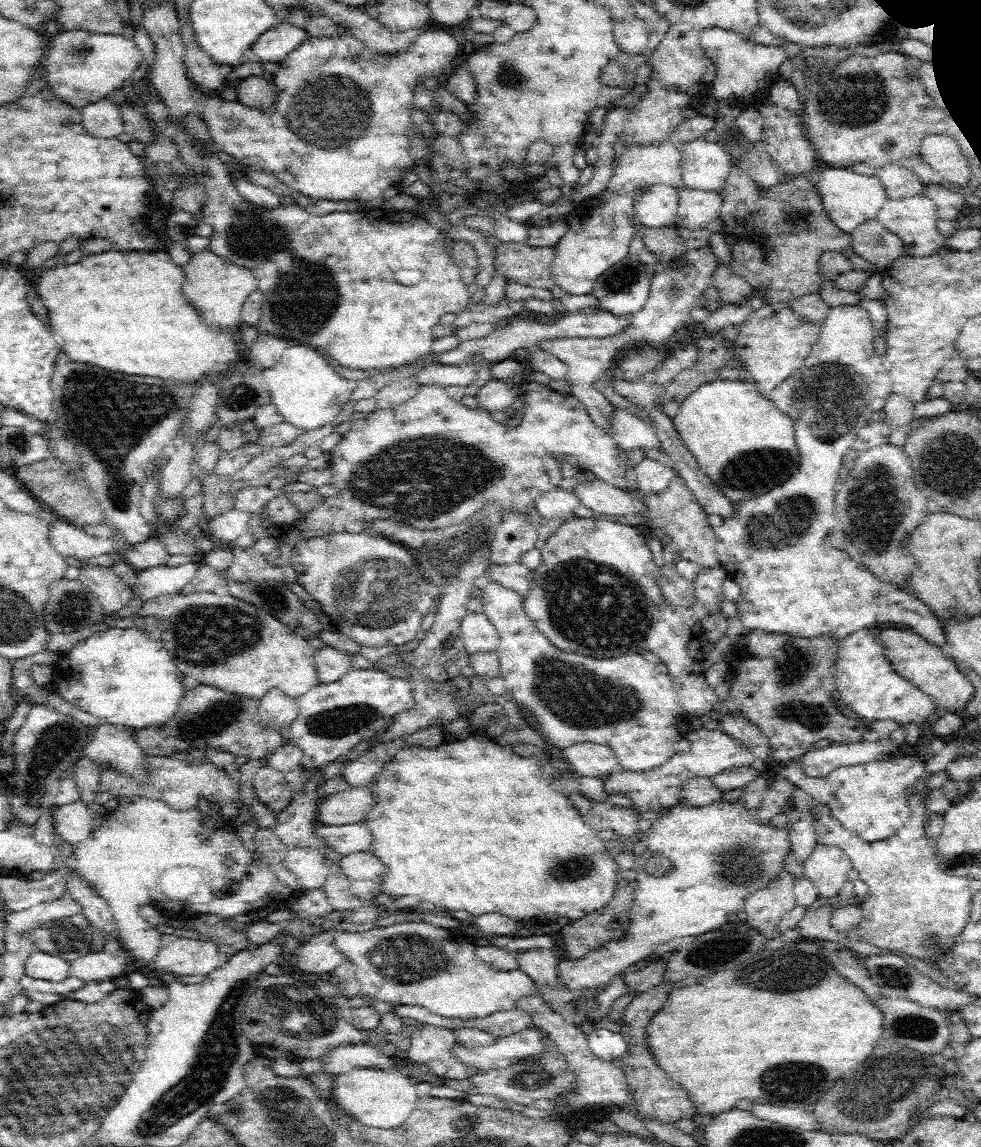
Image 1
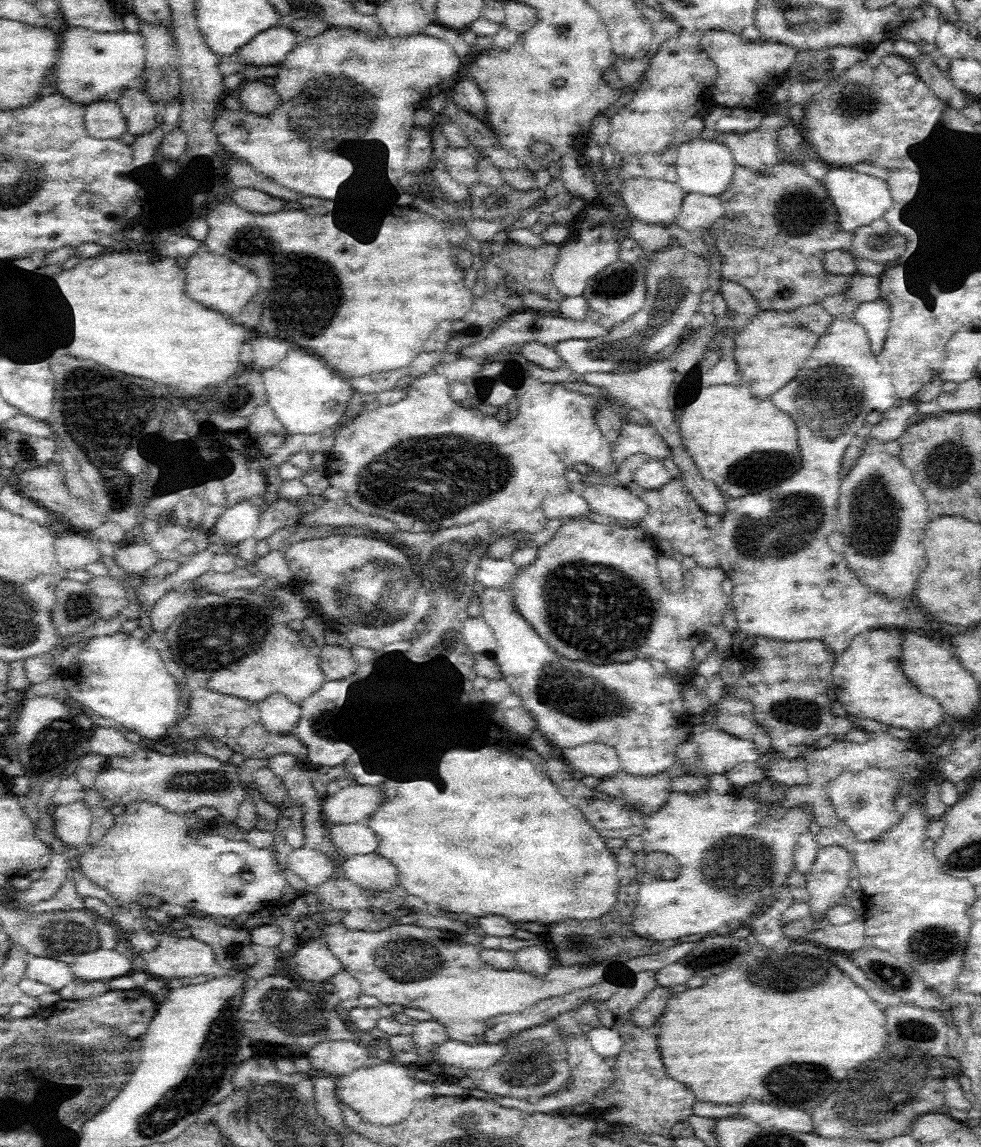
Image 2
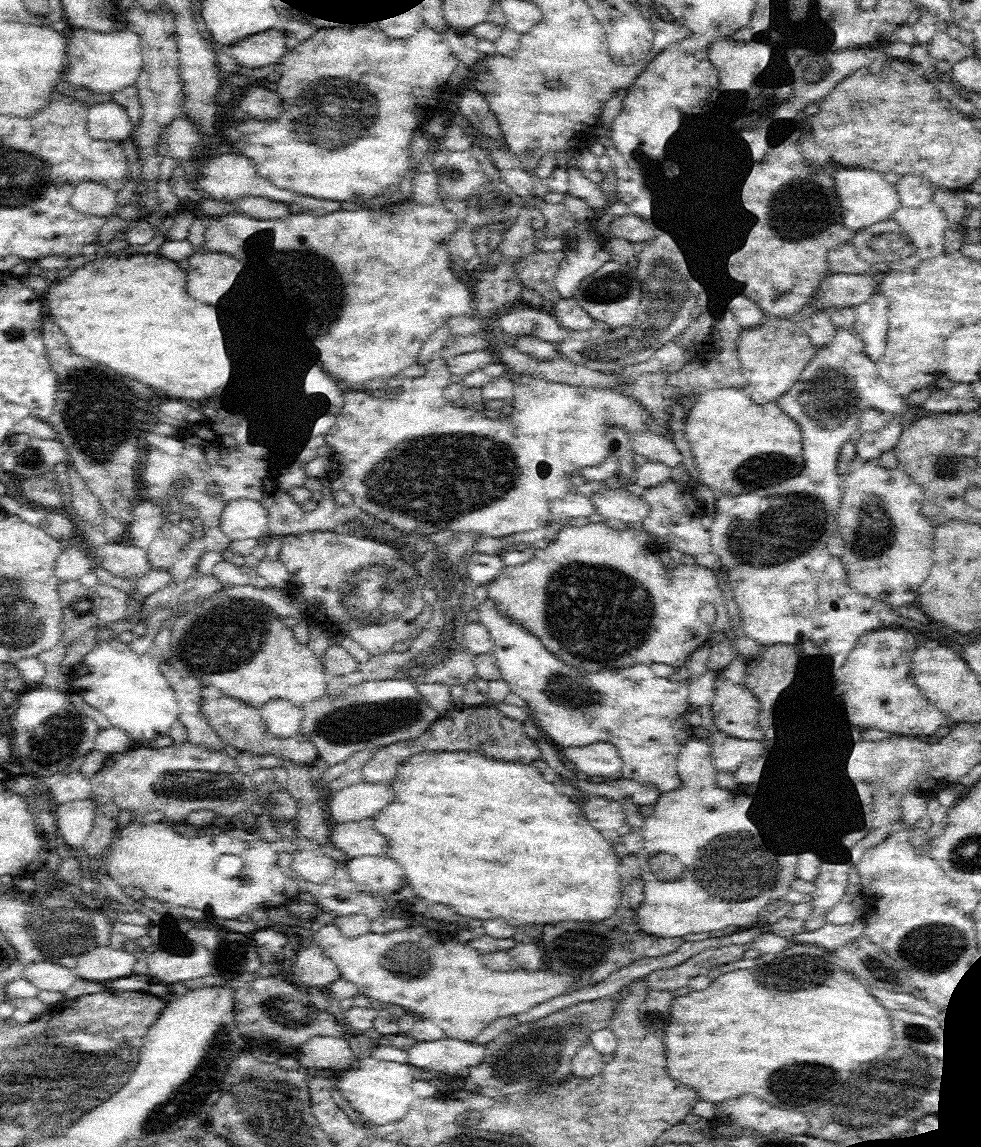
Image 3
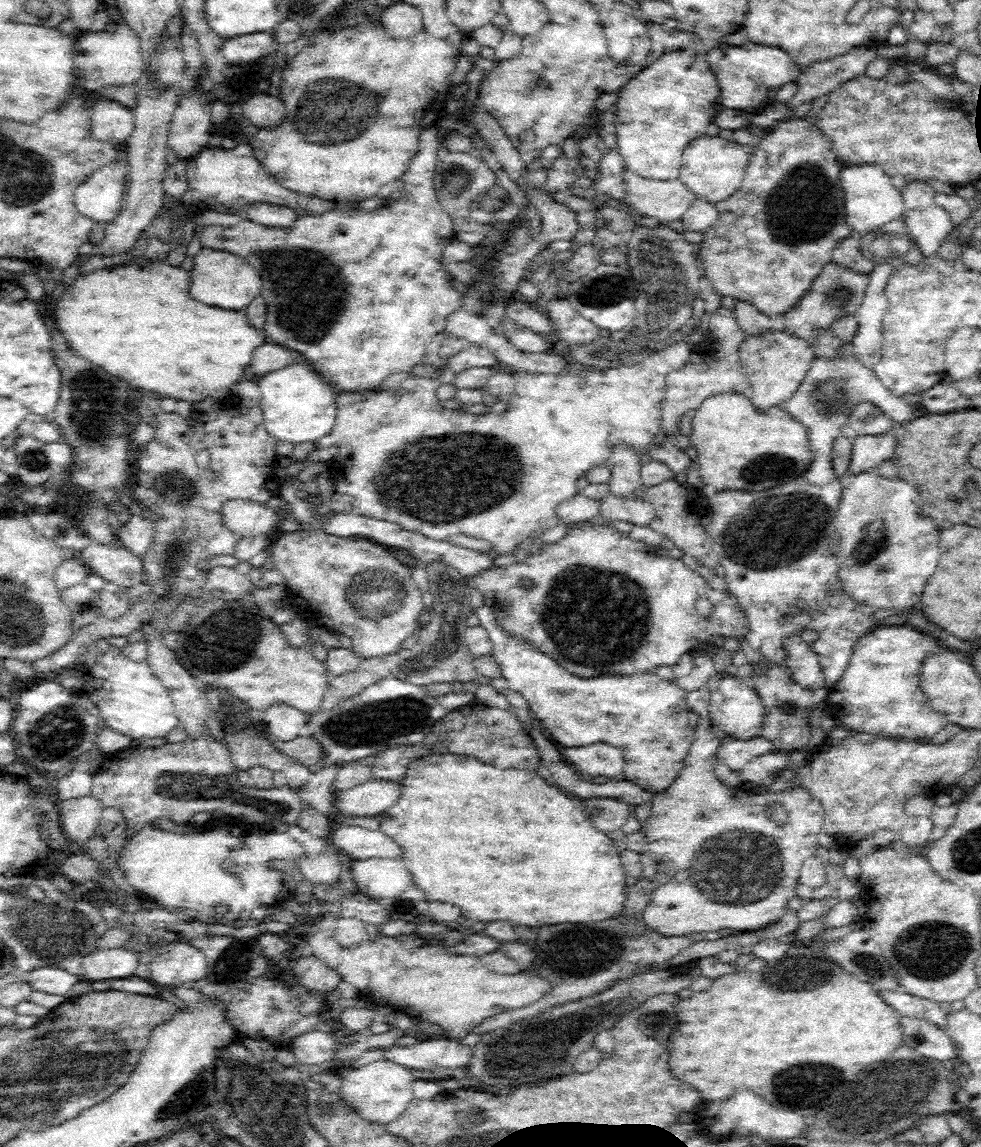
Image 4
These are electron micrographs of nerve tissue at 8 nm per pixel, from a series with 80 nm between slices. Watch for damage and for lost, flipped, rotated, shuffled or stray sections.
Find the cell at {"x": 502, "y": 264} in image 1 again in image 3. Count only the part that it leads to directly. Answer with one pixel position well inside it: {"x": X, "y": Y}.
{"x": 539, "y": 272}

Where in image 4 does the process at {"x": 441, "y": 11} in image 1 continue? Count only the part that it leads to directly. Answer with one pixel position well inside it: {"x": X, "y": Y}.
{"x": 472, "y": 5}

